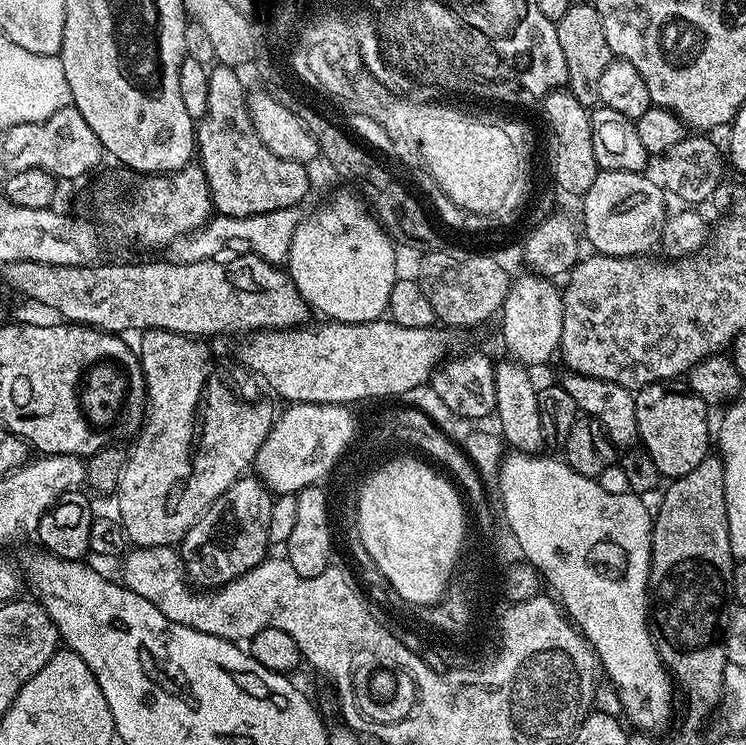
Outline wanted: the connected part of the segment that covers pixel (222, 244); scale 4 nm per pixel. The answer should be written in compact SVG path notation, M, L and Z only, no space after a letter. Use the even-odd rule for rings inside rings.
M296 208L274 210L270 214L253 216L213 215L204 227L175 240L167 249L166 256L175 264L215 260L225 254L247 254L257 256L277 266L283 265L288 258L292 231L300 223L302 216Z

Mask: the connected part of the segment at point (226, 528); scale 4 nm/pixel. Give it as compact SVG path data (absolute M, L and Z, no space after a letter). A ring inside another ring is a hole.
M245 474L190 526L180 541L178 551L184 564L184 574L195 587L215 590L249 572L269 555L268 531L273 497L268 487L255 475Z

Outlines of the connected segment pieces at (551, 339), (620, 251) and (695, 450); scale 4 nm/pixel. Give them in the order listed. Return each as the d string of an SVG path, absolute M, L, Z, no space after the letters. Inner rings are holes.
M525 272L526 274L516 277L509 283L509 288L507 296L504 299L504 305L500 311L500 319L502 318L502 340L504 342L505 348L508 350L507 355L515 360L517 363L522 364L527 368L535 368L534 366L540 366L546 363L552 356L555 357L555 354L559 351L561 332L562 332L562 314L564 313L564 302L563 302L563 293L561 289L553 285L555 284L549 277L537 276L533 272Z
M597 171L594 186L590 186L582 198L582 236L596 247L593 249L599 255L643 256L661 243L664 226L670 219L669 201L663 187L653 177L652 180L644 172Z
M661 382L639 389L635 393L636 421L640 431L639 443L648 452L661 477L675 478L690 474L698 462L709 455L708 412L709 405L691 390L672 388L671 383Z

